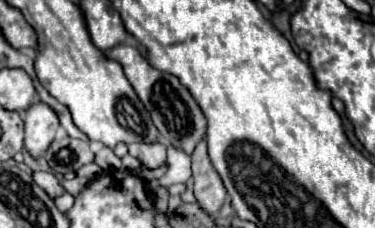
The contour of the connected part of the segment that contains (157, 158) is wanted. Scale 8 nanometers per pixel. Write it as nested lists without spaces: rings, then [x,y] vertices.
[[[157,141],[157,143],[131,143],[129,153],[141,161],[143,167],[159,167],[165,163],[167,155],[167,145]]]

